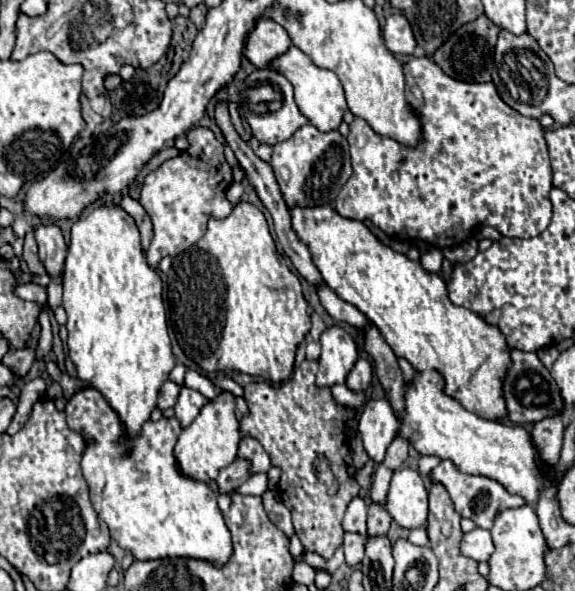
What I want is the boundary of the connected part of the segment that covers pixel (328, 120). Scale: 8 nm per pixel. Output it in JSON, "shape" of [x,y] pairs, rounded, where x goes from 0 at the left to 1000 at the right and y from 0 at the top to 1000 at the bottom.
{"shape":[[[504,76],[497,90],[490,90],[487,96],[473,100],[466,107],[466,117],[473,120],[483,120],[490,124],[511,147],[511,157],[515,157],[515,178],[522,184],[522,191],[529,198],[536,198],[536,205],[557,218],[557,222],[577,222],[577,218],[588,218],[588,212],[595,208],[595,195],[598,188],[605,184],[602,178],[602,168],[598,168],[598,151],[595,151],[595,140],[591,134],[584,130],[584,124],[577,124],[574,117],[560,117],[560,113],[550,113],[543,107],[543,100],[522,86],[515,76]]]}

